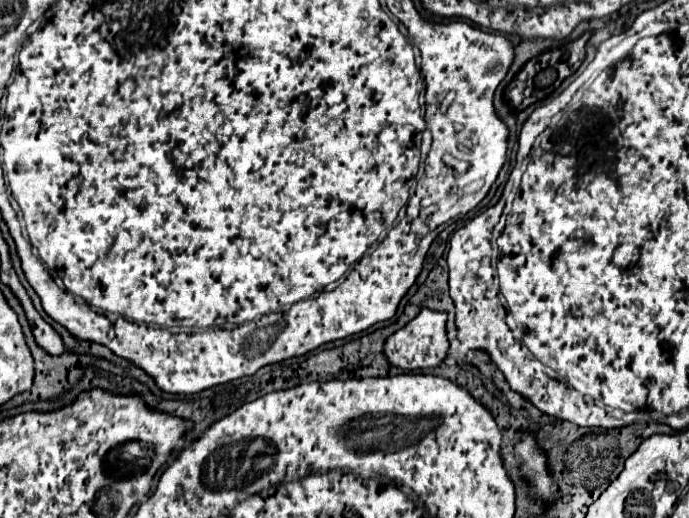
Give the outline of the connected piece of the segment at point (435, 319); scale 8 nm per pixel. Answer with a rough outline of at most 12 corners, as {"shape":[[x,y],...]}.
{"shape":[[421,308],[385,340],[401,370],[441,366],[449,354],[447,312]]}

